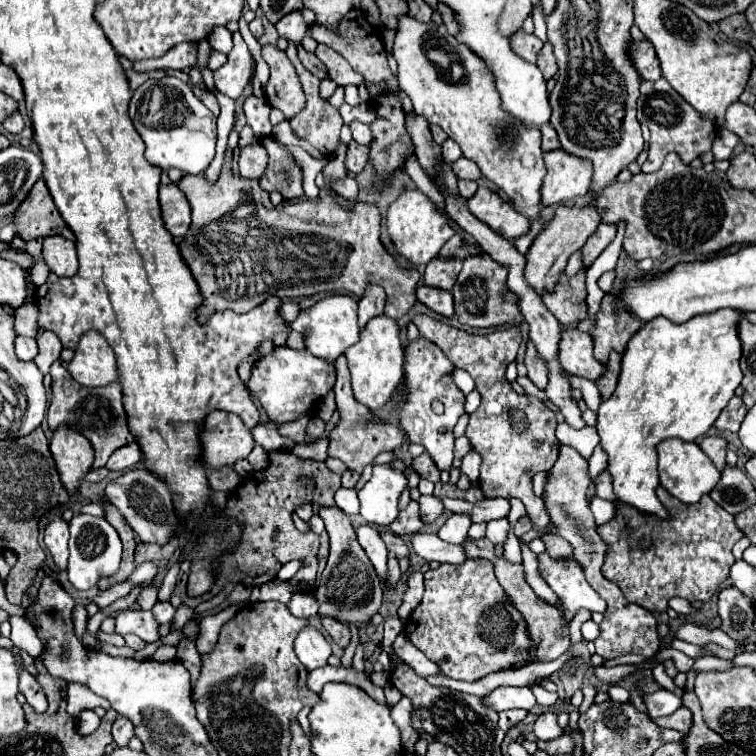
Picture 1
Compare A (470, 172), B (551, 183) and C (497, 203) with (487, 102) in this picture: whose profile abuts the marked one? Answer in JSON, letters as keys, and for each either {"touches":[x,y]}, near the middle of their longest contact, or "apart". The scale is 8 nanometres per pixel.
{"A":{"touches":[474,163]},"B":{"touches":[542,181]},"C":{"touches":[512,206]}}

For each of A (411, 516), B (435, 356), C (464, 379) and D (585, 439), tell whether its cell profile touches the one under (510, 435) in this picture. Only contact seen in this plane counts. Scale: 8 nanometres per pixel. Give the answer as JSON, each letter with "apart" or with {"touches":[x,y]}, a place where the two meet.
{"A":"apart","B":{"touches":[440,349]},"C":{"touches":[469,374]},"D":{"touches":[556,434]}}

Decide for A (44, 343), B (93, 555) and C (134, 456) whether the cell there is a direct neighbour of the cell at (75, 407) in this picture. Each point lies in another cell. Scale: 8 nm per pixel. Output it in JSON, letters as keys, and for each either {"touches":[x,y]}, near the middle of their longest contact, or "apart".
{"A":{"touches":[52,364]},"B":"apart","C":{"touches":[117,449]}}

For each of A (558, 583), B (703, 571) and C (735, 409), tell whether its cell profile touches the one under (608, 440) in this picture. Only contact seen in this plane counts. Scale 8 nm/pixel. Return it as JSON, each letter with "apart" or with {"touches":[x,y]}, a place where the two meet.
{"A":"apart","B":{"touches":[633,505]},"C":{"touches":[722,409]}}

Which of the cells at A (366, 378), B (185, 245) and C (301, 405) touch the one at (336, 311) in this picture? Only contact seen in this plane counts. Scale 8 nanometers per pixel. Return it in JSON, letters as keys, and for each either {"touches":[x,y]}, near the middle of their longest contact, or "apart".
{"A":{"touches":[355,343]},"B":{"touches":[343,292]},"C":{"touches":[317,356]}}

